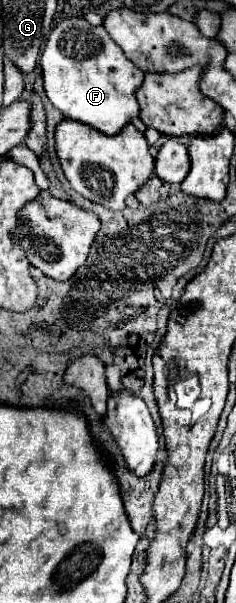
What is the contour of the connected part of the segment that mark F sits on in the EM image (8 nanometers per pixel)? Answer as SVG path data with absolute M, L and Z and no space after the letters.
M73 17L59 21L41 53L41 67L43 67L43 81L45 81L45 93L51 99L51 103L65 115L65 119L73 119L79 123L85 123L105 135L117 135L121 129L131 123L135 117L139 117L139 103L135 99L137 87L143 83L145 73L125 57L119 45L109 37L105 27L93 27L83 17Z

